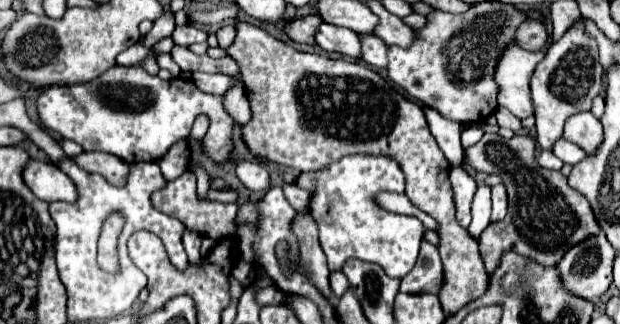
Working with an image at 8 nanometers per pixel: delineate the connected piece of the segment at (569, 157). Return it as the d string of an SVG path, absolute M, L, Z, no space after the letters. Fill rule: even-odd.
M568 140L558 142L558 146L554 146L552 152L554 152L564 164L570 164L570 166L574 166L574 164L578 164L578 162L582 162L582 160L586 158L586 152L584 152L584 150L578 150L578 146L572 144L572 142L568 142Z

